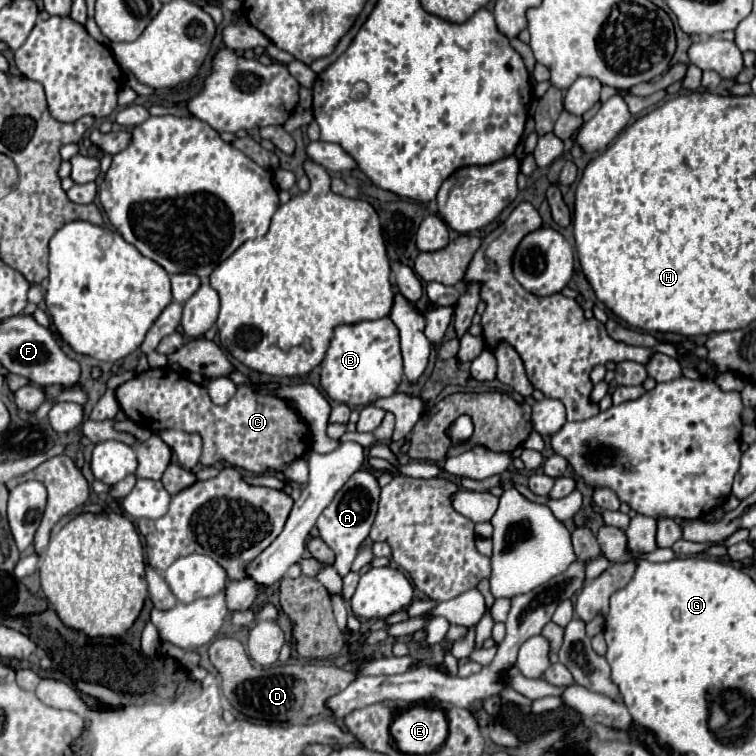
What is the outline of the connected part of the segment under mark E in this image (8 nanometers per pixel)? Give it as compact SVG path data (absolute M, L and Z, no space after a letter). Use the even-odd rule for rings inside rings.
M412 705L394 717L390 733L402 753L428 755L446 741L448 721L442 709Z

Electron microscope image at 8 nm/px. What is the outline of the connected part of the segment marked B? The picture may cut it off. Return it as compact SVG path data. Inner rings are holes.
M390 317L376 321L358 321L352 325L338 325L332 333L328 351L320 363L320 387L326 395L348 407L364 407L380 397L396 393L402 381L402 353L400 333Z

